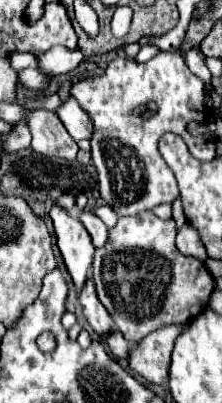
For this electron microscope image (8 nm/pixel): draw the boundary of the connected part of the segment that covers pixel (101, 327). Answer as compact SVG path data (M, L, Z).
M90 278L86 280L86 284L84 284L82 292L80 292L80 304L82 304L82 308L84 308L84 316L86 316L88 324L90 324L100 336L104 336L104 334L116 330L116 326L114 326L114 322L112 322L108 310L100 304L100 300L98 300L98 296L96 296L96 286L94 286L94 282L92 282Z

